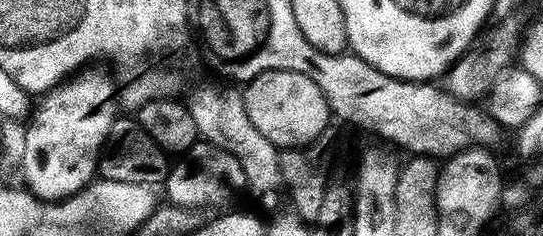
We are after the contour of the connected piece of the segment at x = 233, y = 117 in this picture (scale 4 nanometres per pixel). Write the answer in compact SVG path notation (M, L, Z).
M197 88L193 92L193 97L187 100L187 107L193 116L198 137L206 144L222 148L227 154L231 154L235 158L235 162L239 162L239 166L243 166L245 182L250 193L253 191L257 196L269 196L272 192L279 191L281 186L283 188L279 149L276 144L263 138L263 134L259 134L259 130L255 130L255 122L251 122L251 118L247 118L245 98L240 91L229 92L224 96L223 93L216 92L213 88Z

